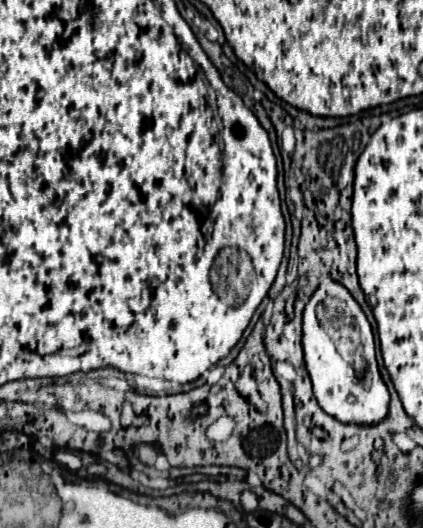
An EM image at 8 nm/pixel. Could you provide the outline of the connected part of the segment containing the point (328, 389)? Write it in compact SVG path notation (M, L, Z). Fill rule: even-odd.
M320 284L316 288L316 292L312 294L312 298L308 300L306 308L304 308L304 316L302 316L302 348L304 348L304 364L306 370L310 374L312 380L312 388L314 388L314 396L318 400L318 406L328 412L330 416L336 416L336 420L340 422L354 422L354 424L376 424L380 420L384 420L384 416L388 414L388 388L380 378L378 372L378 364L376 364L376 350L374 350L374 336L372 336L372 328L362 312L362 308L358 306L358 302L352 298L352 294L344 288L344 286L336 286L336 284ZM326 296L338 296L340 300L346 300L346 304L350 304L350 314L356 320L356 330L360 332L360 344L362 344L362 358L364 358L364 366L360 370L356 370L354 366L350 366L334 348L334 342L330 340L330 336L320 328L318 320L316 320L316 306L326 298Z

